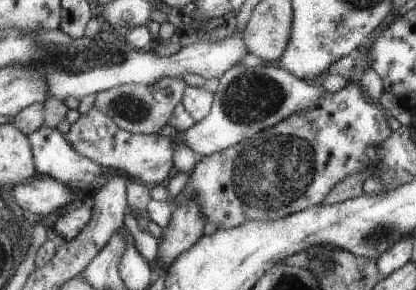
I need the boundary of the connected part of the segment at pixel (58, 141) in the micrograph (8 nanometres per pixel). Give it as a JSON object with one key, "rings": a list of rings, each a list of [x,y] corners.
{"rings":[[[43,125],[30,135],[30,140],[33,145],[36,169],[41,174],[57,178],[70,185],[83,184],[89,190],[98,187],[113,173],[104,165],[95,163],[92,159],[77,153],[59,129]]]}

